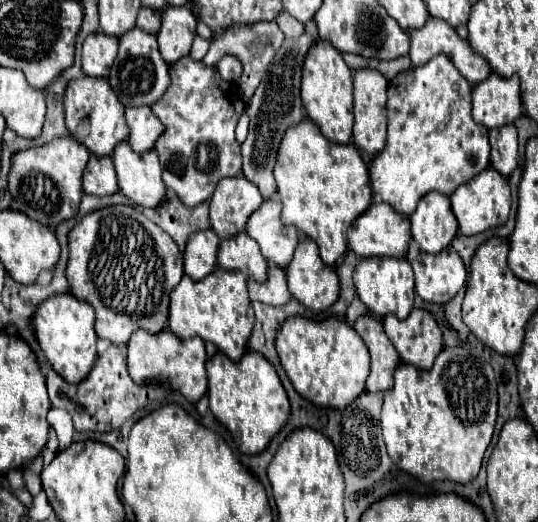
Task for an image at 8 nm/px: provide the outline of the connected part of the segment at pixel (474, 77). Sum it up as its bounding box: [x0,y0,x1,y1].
[409,17,491,83]

